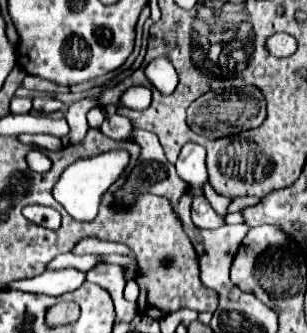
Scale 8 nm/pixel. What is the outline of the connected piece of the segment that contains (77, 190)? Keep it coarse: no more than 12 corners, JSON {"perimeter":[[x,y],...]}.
{"perimeter":[[109,151],[69,165],[53,197],[93,221],[129,155]]}

